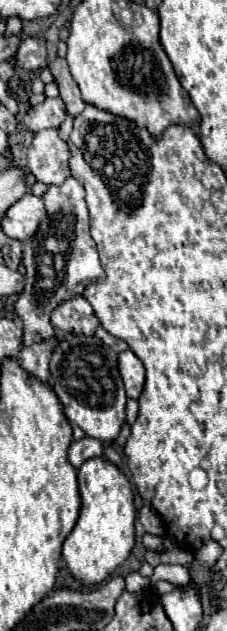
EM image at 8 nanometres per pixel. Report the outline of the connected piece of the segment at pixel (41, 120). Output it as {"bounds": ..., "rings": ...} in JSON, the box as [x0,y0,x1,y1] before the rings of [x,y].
{"bounds":[22,97,66,133],"rings":[[[60,97],[56,99],[46,99],[44,103],[32,107],[24,117],[22,117],[22,125],[26,131],[36,133],[40,129],[48,129],[48,127],[60,127],[60,123],[66,117],[66,105]]]}

